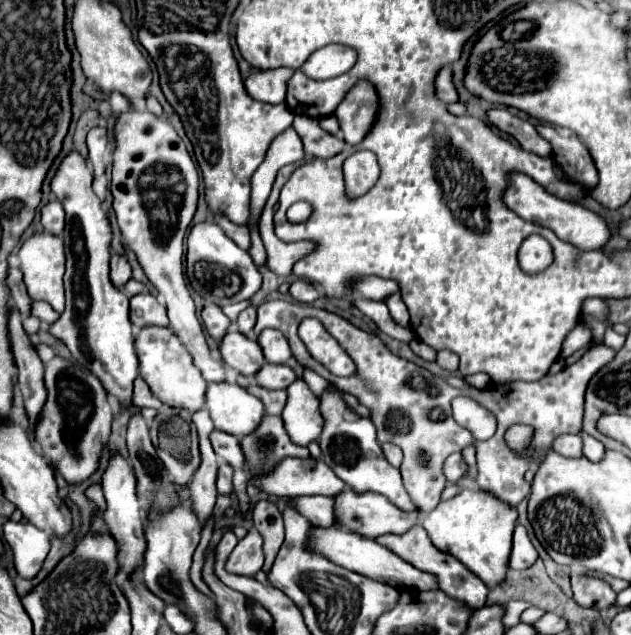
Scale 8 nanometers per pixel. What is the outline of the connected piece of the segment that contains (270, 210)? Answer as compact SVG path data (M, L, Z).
M306 159L296 161L296 165L288 165L284 169L290 172L279 172L273 184L270 196L266 202L266 207L262 211L262 219L260 219L260 227L262 227L262 241L266 247L266 267L274 273L278 273L280 277L288 277L292 273L292 265L296 261L300 261L300 257L304 257L304 253L312 253L308 241L302 243L284 243L276 237L274 232L274 206L278 203L280 189L288 180L292 171L298 169L298 165L304 165Z

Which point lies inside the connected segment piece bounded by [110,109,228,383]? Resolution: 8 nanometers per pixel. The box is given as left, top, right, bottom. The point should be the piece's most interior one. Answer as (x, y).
(154, 183)

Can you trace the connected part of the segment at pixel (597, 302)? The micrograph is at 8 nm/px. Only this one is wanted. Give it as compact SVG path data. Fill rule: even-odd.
M588 298L583 303L582 311L583 313L592 315L597 319L604 319L608 314L609 307L600 298Z

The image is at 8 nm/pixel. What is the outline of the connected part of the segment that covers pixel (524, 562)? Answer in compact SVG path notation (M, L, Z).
M516 525L514 531L514 543L512 543L512 555L510 555L510 567L512 569L526 569L530 565L534 565L534 561L538 559L538 551L532 545L524 525Z

